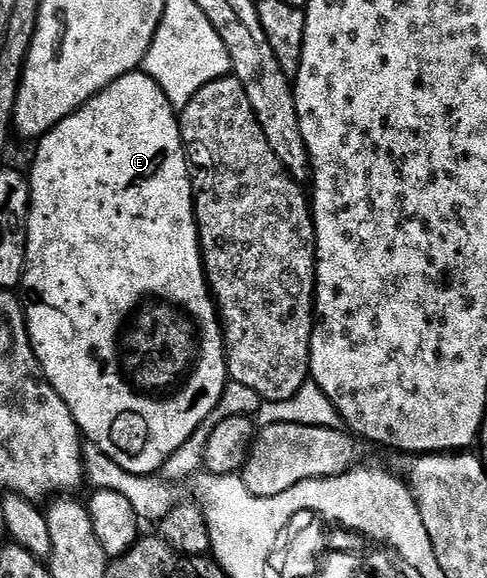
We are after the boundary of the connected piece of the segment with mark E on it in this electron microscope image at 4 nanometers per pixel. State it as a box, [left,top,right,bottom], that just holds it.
[23,71,230,477]

